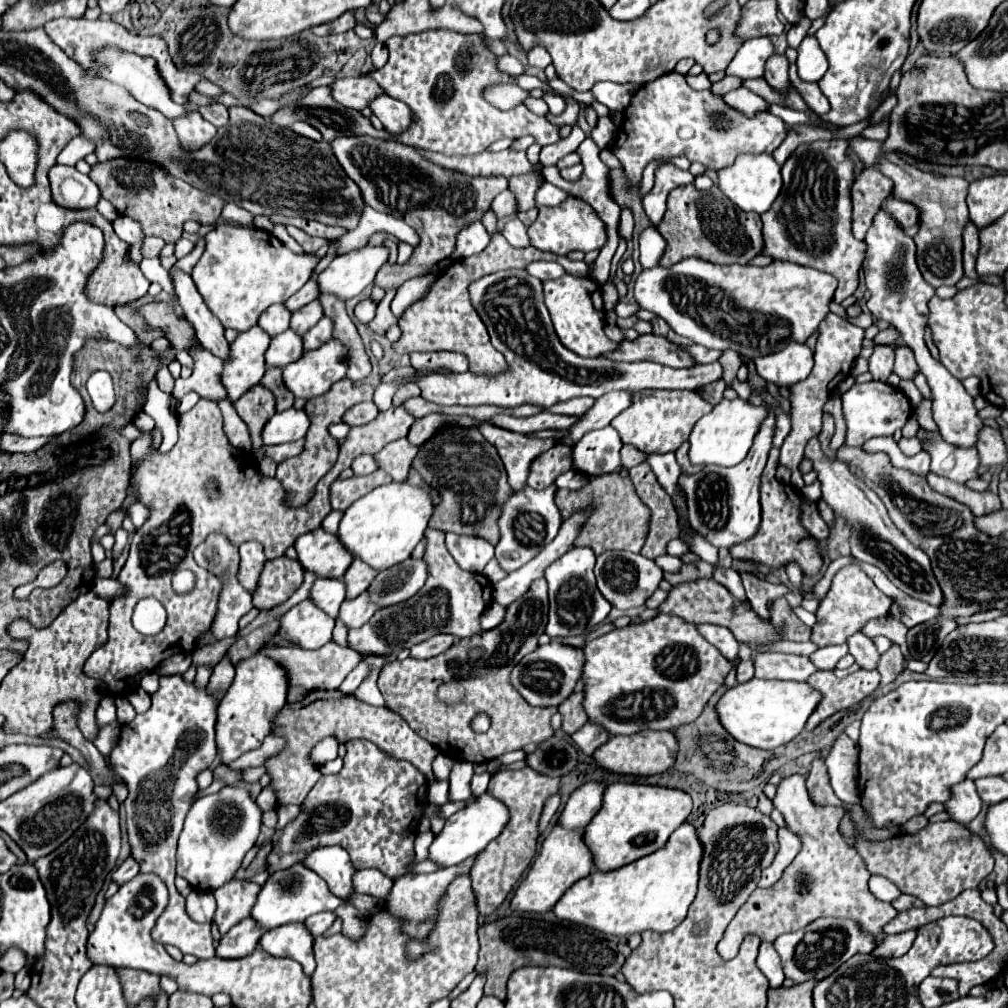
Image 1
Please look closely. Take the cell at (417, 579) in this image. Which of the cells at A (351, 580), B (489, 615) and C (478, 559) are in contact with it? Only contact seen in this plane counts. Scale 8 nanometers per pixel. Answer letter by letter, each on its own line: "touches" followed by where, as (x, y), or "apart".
A: touches (373, 580)
B: apart
C: apart

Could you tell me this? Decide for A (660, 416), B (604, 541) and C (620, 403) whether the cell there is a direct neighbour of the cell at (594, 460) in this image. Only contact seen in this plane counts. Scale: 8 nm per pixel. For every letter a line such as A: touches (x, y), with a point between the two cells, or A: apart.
A: touches (617, 432)
B: touches (605, 473)
C: touches (592, 430)

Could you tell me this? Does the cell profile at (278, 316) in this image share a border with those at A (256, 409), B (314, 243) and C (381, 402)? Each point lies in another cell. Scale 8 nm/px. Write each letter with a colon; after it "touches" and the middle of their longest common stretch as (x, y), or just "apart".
A: apart
B: apart
C: apart

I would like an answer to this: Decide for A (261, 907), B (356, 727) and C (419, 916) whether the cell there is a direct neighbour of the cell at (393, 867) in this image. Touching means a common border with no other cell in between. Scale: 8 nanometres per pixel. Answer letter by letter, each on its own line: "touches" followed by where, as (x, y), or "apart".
A: touches (287, 868)
B: touches (391, 755)
C: touches (400, 876)

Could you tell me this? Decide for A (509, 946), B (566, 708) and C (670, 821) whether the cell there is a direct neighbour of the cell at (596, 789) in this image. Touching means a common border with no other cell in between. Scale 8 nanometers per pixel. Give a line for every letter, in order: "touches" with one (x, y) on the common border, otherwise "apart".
A: apart
B: apart
C: touches (598, 810)

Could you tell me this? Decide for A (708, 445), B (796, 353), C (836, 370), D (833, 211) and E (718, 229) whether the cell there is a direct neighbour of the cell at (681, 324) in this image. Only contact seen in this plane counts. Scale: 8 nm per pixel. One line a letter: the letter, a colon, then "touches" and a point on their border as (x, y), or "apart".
A: apart
B: touches (780, 348)
C: touches (823, 319)
D: touches (813, 268)
E: touches (703, 260)

